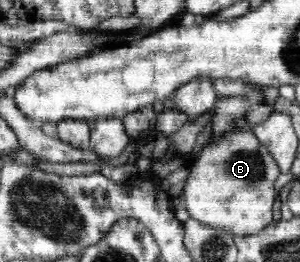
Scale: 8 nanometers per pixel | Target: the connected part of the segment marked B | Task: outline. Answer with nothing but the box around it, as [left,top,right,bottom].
[181,130,281,236]

